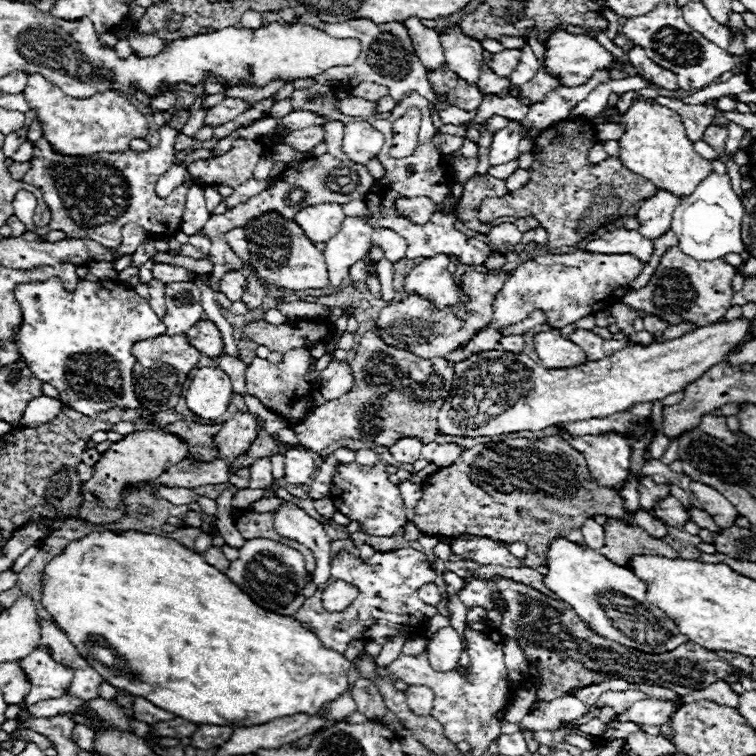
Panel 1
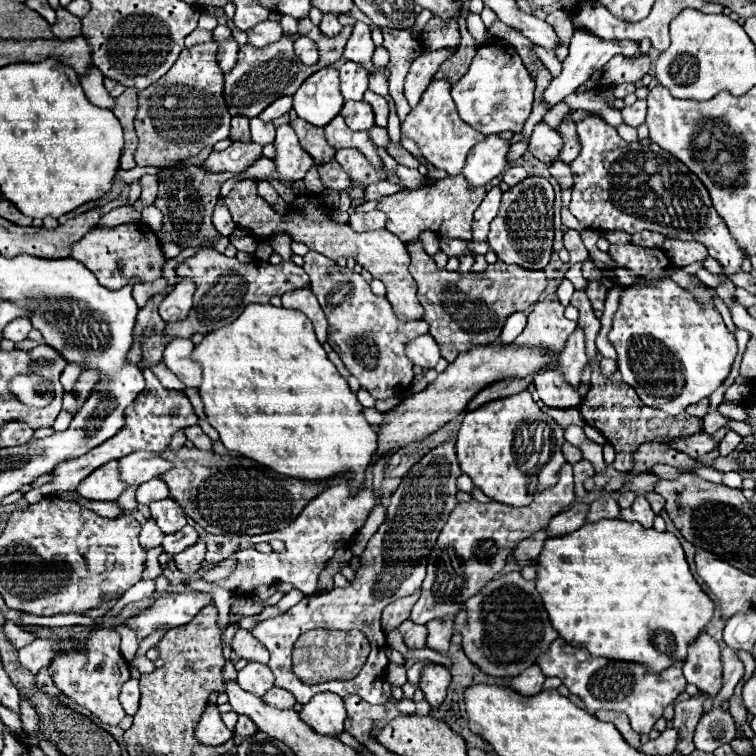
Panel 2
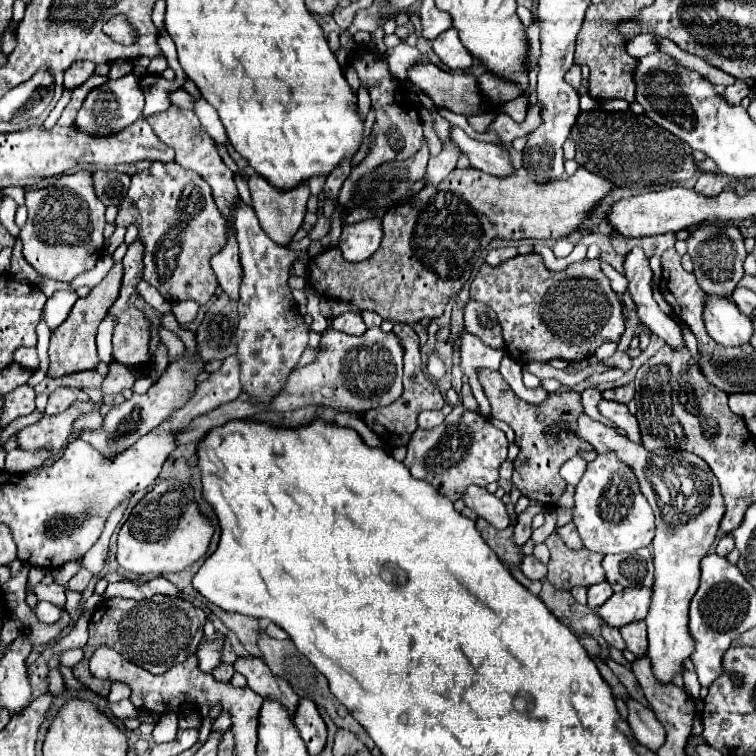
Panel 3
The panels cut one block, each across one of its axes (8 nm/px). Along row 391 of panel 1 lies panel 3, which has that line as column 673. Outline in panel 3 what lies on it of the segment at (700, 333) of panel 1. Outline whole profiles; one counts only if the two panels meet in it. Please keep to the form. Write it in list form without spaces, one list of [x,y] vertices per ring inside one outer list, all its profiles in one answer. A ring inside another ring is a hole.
[[[586,414],[578,416],[574,432],[578,434],[578,438],[590,442],[596,452],[614,450],[622,462],[632,466],[632,470],[640,482],[642,494],[646,496],[646,500],[654,508],[656,533],[652,540],[652,548],[656,576],[654,576],[654,588],[652,588],[654,590],[652,604],[650,604],[650,612],[646,616],[646,624],[648,624],[648,652],[646,654],[652,662],[652,670],[654,670],[654,676],[658,678],[658,682],[670,684],[674,680],[674,676],[684,674],[684,670],[686,670],[684,660],[688,660],[690,654],[694,652],[694,638],[690,638],[690,630],[688,630],[688,622],[690,622],[688,608],[690,608],[690,598],[698,590],[700,560],[708,554],[708,548],[712,546],[712,542],[716,538],[720,518],[724,516],[724,500],[722,500],[720,484],[702,458],[698,458],[690,452],[682,452],[682,450],[652,450],[650,452],[642,444],[630,442],[626,436],[618,434],[614,428],[604,426],[602,422],[596,422]]]

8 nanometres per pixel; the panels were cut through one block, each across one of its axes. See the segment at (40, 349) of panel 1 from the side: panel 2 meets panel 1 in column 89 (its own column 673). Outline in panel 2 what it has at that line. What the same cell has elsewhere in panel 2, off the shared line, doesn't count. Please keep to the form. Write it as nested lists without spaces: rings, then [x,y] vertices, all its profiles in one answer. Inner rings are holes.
[[[674,280],[624,288],[608,338],[618,352],[618,370],[622,380],[638,392],[646,406],[658,408],[666,414],[682,414],[686,406],[708,398],[730,376],[736,358],[736,338],[726,330],[718,310],[700,306],[694,296]]]

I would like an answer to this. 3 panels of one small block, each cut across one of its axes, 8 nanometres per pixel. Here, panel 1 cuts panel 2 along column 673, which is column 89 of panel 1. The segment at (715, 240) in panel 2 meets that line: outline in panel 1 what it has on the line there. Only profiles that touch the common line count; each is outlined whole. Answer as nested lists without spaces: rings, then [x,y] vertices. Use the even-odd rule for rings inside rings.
[[[40,138],[34,144],[34,158],[30,160],[32,168],[28,174],[22,178],[22,182],[36,186],[44,194],[44,202],[52,210],[52,220],[44,228],[30,228],[38,236],[46,236],[52,230],[62,230],[66,232],[68,238],[86,238],[86,240],[96,240],[102,246],[116,248],[122,242],[120,230],[128,222],[136,222],[138,226],[146,228],[154,236],[170,236],[180,230],[182,222],[182,210],[186,204],[186,190],[190,184],[180,184],[178,190],[174,190],[168,198],[160,200],[154,194],[156,180],[176,162],[174,148],[172,150],[160,150],[160,152],[98,152],[92,156],[66,156],[54,152],[54,148]]]

